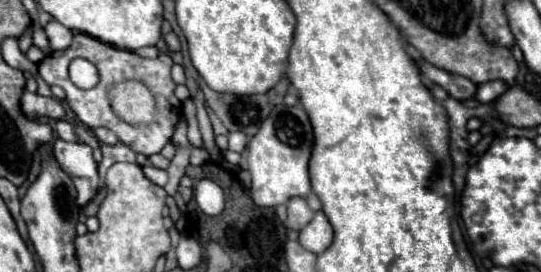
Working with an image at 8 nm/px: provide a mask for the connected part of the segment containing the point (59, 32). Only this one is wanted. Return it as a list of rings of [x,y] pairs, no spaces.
[[[50,21],[46,27],[44,27],[46,35],[48,35],[48,41],[50,41],[50,49],[52,51],[64,51],[70,47],[72,43],[72,31],[66,29],[64,25],[60,25],[58,21]]]

